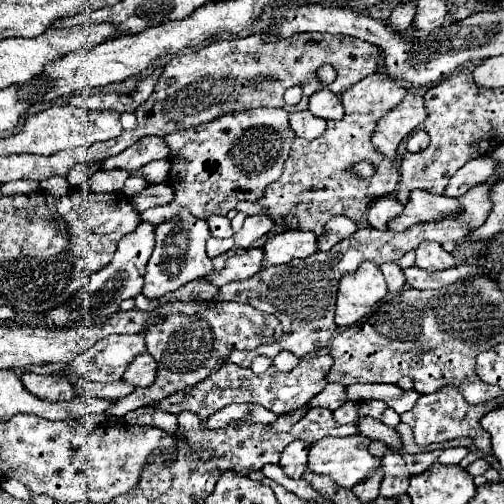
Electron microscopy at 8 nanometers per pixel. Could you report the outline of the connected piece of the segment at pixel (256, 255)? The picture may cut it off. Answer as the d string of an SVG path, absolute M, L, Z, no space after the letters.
M259 247L257 249L247 249L243 255L231 257L219 273L213 271L207 279L211 283L215 283L217 287L223 287L223 285L233 283L233 281L247 281L261 271L263 255L265 255L265 251L259 249Z

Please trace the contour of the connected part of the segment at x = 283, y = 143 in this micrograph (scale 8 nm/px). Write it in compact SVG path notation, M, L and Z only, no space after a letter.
M249 109L249 111L237 111L227 113L225 117L219 117L217 121L211 121L209 125L197 125L197 129L181 129L181 133L171 133L165 137L165 143L169 145L169 185L173 185L175 197L171 203L155 209L147 209L141 213L141 219L159 225L173 217L177 217L177 211L187 209L193 217L209 219L211 215L227 215L229 209L235 209L243 201L257 203L267 185L277 181L283 173L283 165L289 157L291 143L295 139L295 133L289 127L289 113L285 109Z

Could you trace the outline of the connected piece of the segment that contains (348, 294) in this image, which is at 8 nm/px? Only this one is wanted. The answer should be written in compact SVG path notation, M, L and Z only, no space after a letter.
M373 261L361 263L355 273L347 273L339 281L335 323L351 327L369 315L371 307L387 295L387 283L381 269Z

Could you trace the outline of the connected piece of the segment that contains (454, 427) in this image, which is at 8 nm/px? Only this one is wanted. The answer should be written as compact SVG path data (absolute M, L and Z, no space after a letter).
M449 385L445 389L429 393L425 397L433 397L433 399L419 399L411 411L401 413L401 421L413 429L415 443L419 447L427 447L431 443L443 443L443 441L457 439L457 437L471 437L471 439L475 439L477 449L491 449L491 437L485 429L481 429L479 421L487 411L497 407L493 401L487 401L481 405L469 405L469 403L465 403L465 399L461 399L461 393L457 393L457 389L453 389Z

